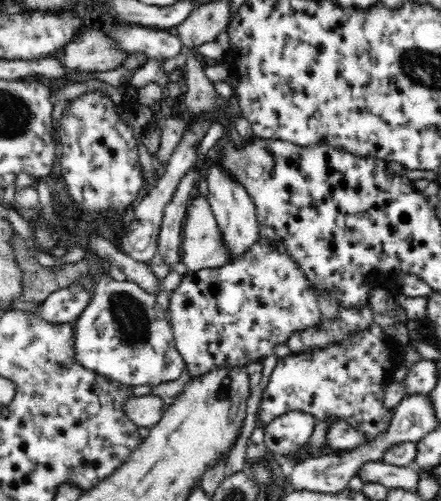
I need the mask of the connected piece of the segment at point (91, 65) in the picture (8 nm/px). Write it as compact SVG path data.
M99 29L78 34L73 41L66 44L61 53L55 56L67 72L79 74L113 71L123 67L127 58Z

